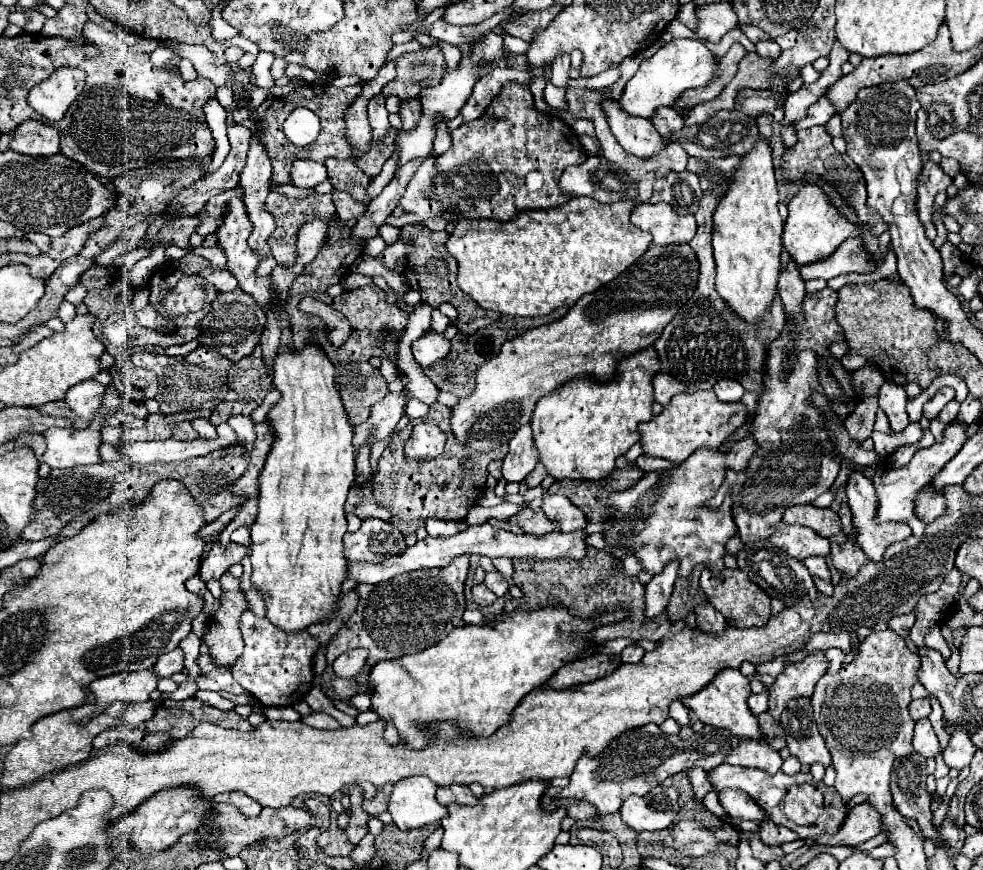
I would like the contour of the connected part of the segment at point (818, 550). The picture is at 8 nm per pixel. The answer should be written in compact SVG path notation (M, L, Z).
M775 524L775 532L769 542L797 560L805 560L807 556L827 556L831 552L827 538L799 524Z

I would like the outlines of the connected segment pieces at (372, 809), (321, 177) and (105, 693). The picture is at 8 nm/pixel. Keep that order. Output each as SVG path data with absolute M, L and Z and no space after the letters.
M377 788L375 796L363 802L363 808L365 808L371 816L377 816L379 812L387 810L387 798L389 798L389 796L387 796L387 790L385 790L385 788Z
M295 160L289 170L291 184L297 188L315 188L327 180L327 168L313 160Z
M153 670L147 672L119 672L111 674L99 680L93 680L89 684L91 692L95 694L95 704L101 710L105 710L111 702L147 702L149 694L157 688L157 676Z

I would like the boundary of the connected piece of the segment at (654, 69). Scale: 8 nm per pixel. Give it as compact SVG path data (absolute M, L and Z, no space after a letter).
M675 38L641 62L637 74L627 82L619 104L631 116L651 118L657 106L671 106L685 90L707 84L715 76L717 60L719 56L715 56L701 40Z

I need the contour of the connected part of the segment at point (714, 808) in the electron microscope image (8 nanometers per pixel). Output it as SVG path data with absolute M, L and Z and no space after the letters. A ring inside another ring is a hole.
M711 790L709 794L705 794L705 798L703 798L703 804L715 814L715 816L719 816L719 818L727 818L727 812L723 810L723 806L719 804L719 798L717 798L717 794Z

